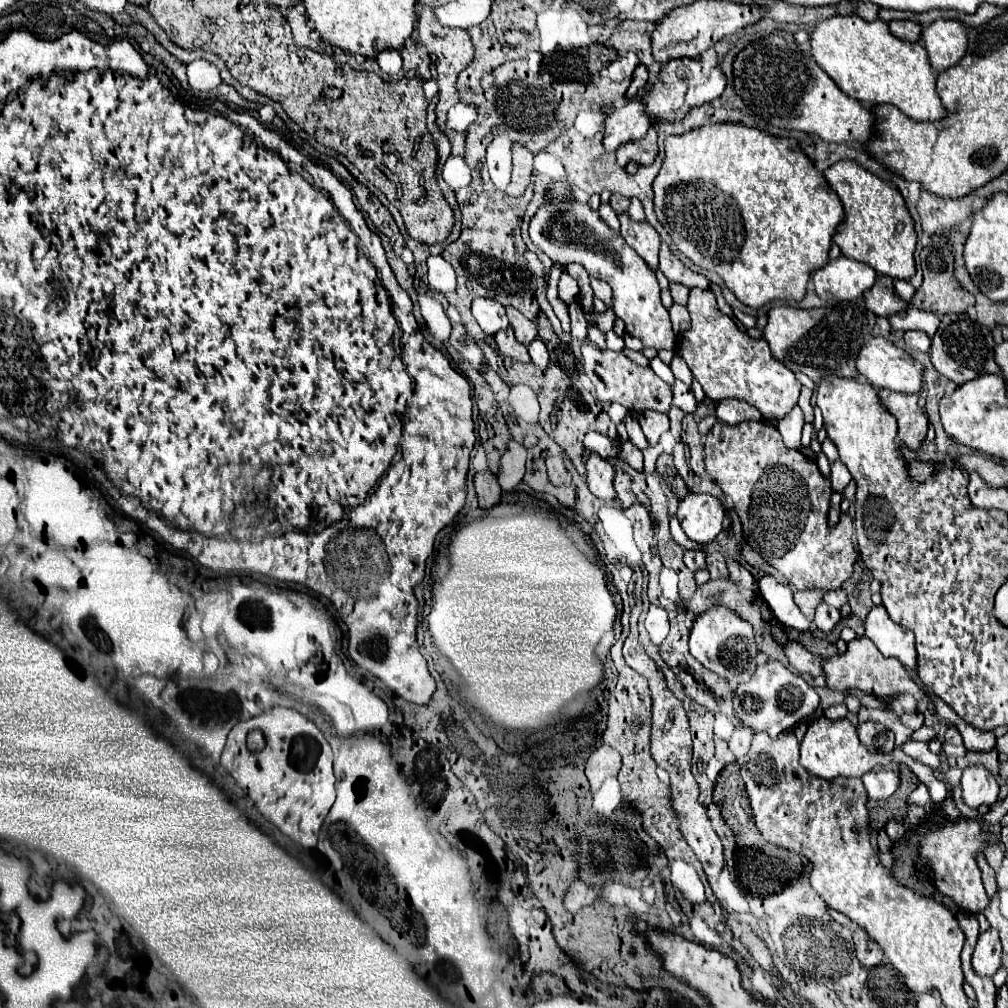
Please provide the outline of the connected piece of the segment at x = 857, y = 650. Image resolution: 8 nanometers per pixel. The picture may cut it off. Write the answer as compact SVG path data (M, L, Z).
M854 638L848 642L848 650L844 654L838 654L830 660L824 660L824 674L828 676L828 688L832 690L848 690L858 688L872 696L900 696L900 694L912 694L916 700L924 698L926 692L914 682L914 678L902 668L902 664L894 658L886 658L878 652L874 642L864 638Z

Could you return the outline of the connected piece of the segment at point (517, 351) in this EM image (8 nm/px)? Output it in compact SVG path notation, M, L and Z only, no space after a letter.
M506 328L506 330L498 332L494 338L496 338L498 350L500 350L504 356L508 356L508 358L512 358L512 360L518 360L518 362L530 362L528 348L516 340L512 328Z

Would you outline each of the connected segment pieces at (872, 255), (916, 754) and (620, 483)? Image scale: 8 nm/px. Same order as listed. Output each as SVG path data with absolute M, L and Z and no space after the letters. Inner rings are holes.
M852 160L836 162L824 170L824 176L840 196L846 212L846 222L840 224L834 236L842 254L872 266L878 274L892 276L894 280L910 280L914 276L916 230L900 190L892 182L880 180Z
M908 742L908 744L904 744L902 752L906 752L908 756L912 756L914 760L918 760L920 764L930 766L932 770L938 770L940 758L934 752L930 752L930 748L928 748L926 742Z
M618 472L614 478L614 490L624 508L630 508L636 502L636 494L630 488L630 476L626 472Z

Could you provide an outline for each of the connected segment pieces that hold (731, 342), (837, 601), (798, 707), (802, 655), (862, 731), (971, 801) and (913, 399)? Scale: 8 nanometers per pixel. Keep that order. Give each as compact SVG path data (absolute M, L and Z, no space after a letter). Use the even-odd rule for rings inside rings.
M692 288L686 308L692 324L680 334L676 354L688 362L694 378L702 384L710 400L742 398L756 406L766 420L780 420L796 406L802 388L800 380L780 360L774 360L764 338L754 340L746 332L740 332L734 320L718 310L712 290Z
M836 588L836 590L826 592L824 602L830 604L830 606L834 606L834 608L840 608L840 606L844 606L844 604L850 602L850 594L844 588Z
M768 660L766 664L758 666L752 678L738 686L734 696L734 712L742 724L750 726L754 732L770 734L770 738L794 728L800 720L808 718L818 708L818 704L820 698L816 690L778 660Z
M798 642L786 644L786 656L796 672L812 674L812 666L814 666L814 676L822 674L822 656L808 652L802 644L798 644Z
M862 722L858 726L860 740L872 750L872 752L884 752L890 754L894 750L894 732L884 728L876 722Z
M968 766L962 774L962 796L970 808L982 804L994 804L998 800L1000 786L996 778L984 766Z
M890 390L878 392L882 404L888 408L890 414L898 420L898 438L912 450L918 450L922 440L926 438L928 418L918 406L916 394L898 394Z

